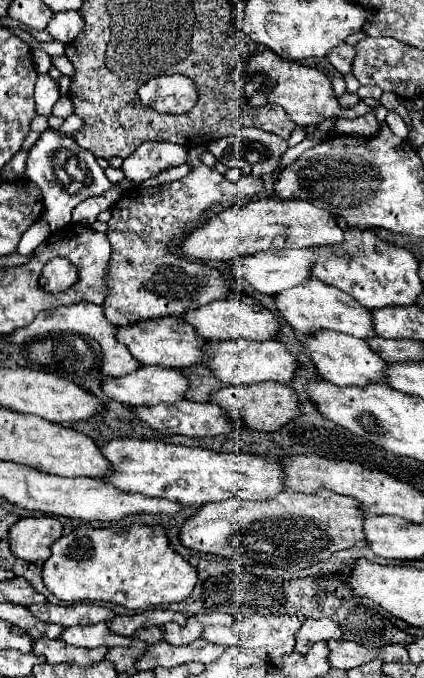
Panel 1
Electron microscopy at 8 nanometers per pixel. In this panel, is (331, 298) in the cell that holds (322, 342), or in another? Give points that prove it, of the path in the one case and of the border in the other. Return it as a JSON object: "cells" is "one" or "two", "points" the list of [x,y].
{"cells":"two","points":[[303,337],[313,336],[322,330],[333,330],[337,333],[358,337],[367,342]]}

